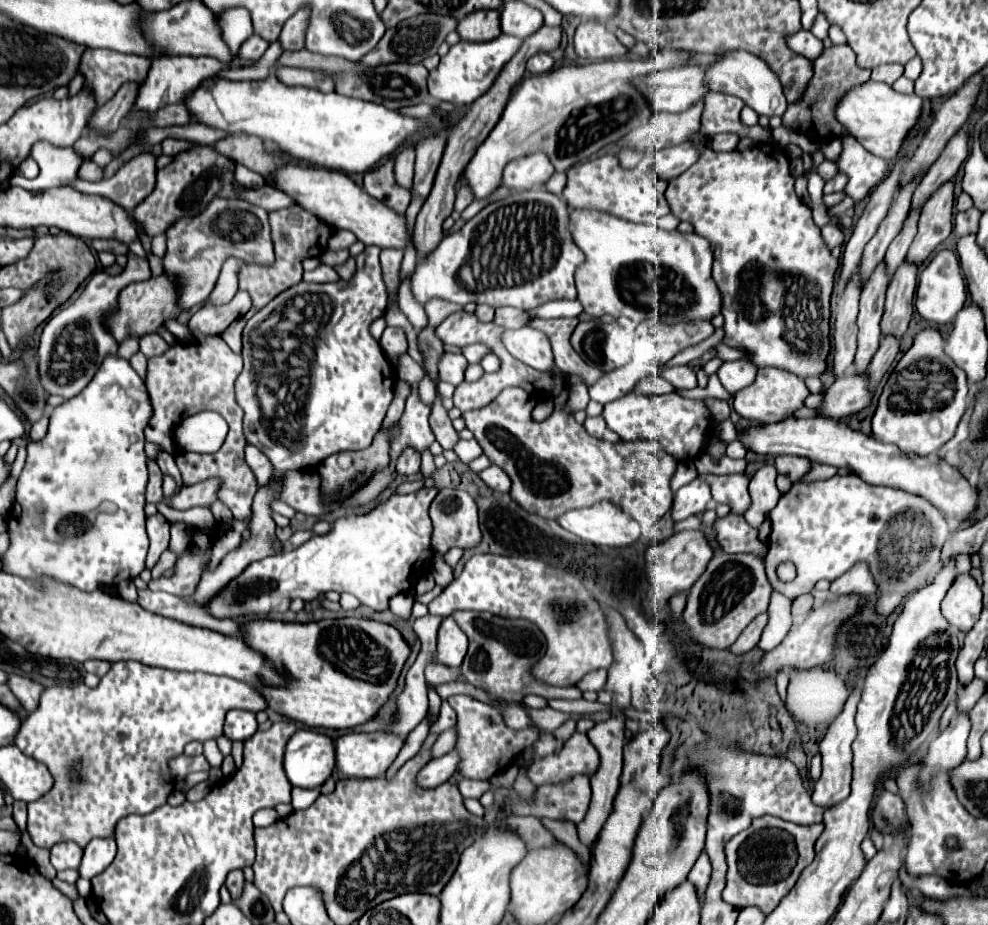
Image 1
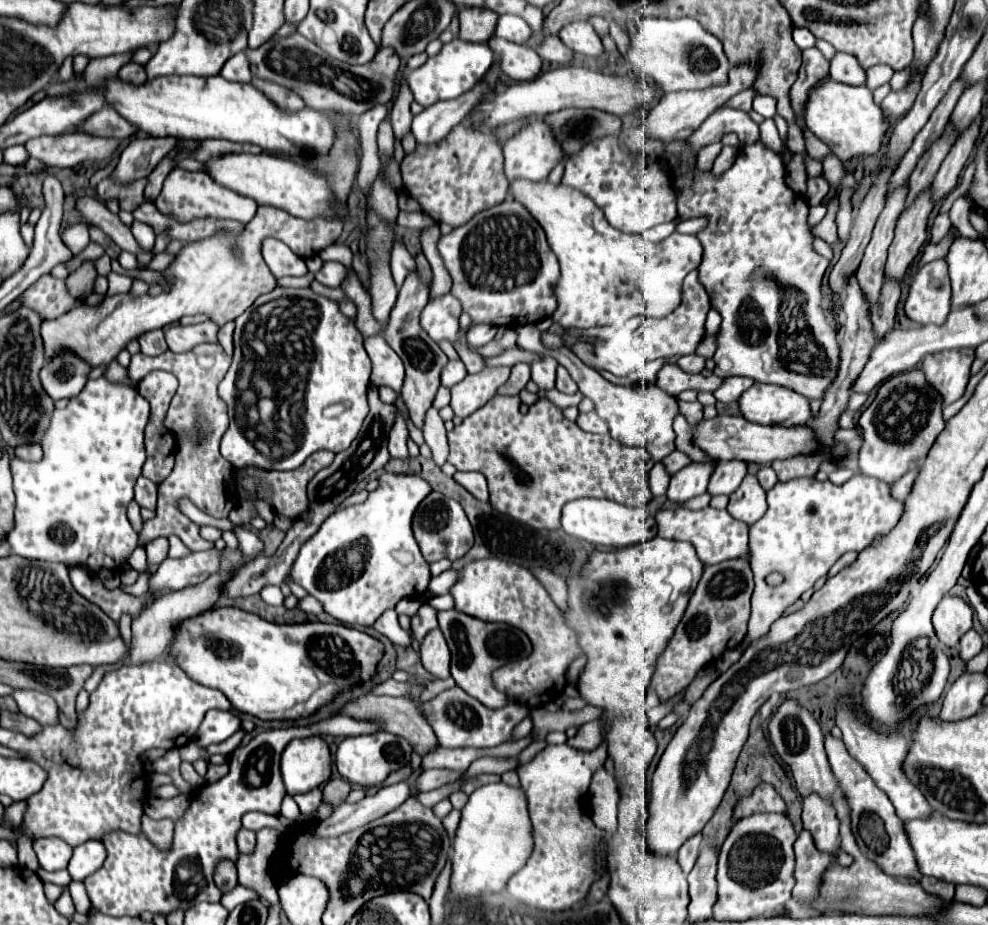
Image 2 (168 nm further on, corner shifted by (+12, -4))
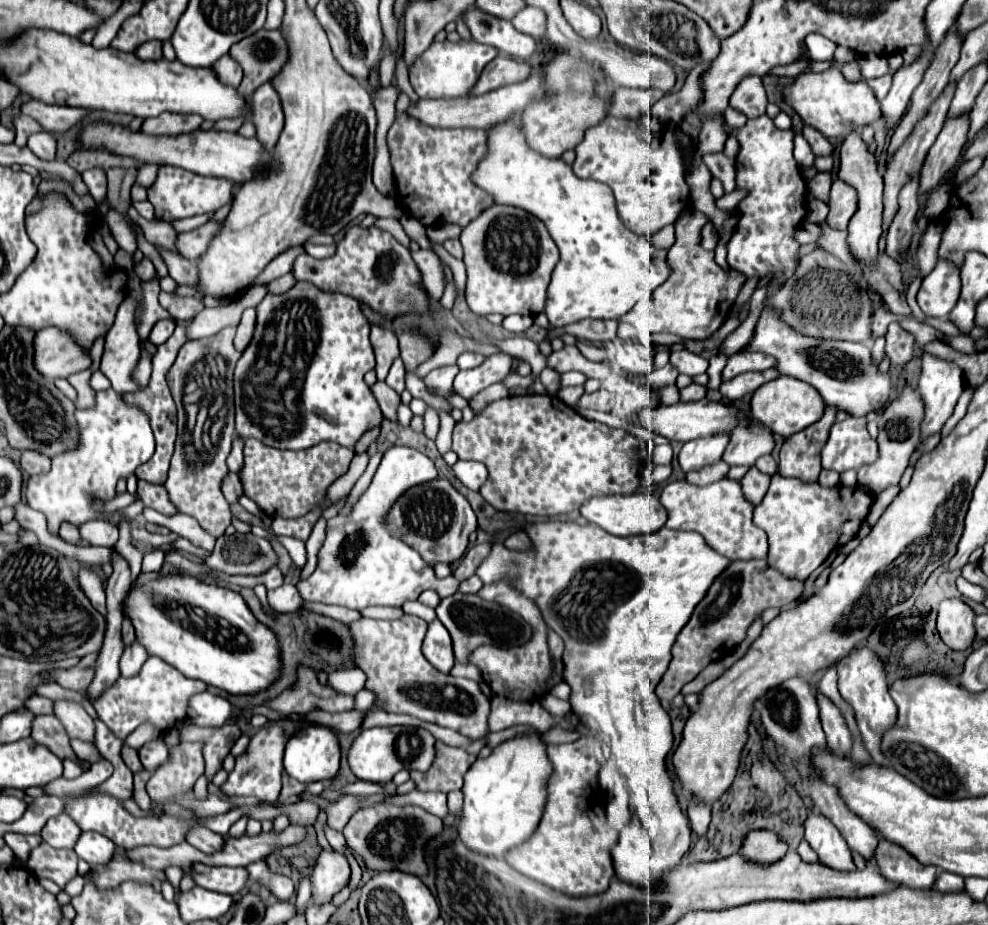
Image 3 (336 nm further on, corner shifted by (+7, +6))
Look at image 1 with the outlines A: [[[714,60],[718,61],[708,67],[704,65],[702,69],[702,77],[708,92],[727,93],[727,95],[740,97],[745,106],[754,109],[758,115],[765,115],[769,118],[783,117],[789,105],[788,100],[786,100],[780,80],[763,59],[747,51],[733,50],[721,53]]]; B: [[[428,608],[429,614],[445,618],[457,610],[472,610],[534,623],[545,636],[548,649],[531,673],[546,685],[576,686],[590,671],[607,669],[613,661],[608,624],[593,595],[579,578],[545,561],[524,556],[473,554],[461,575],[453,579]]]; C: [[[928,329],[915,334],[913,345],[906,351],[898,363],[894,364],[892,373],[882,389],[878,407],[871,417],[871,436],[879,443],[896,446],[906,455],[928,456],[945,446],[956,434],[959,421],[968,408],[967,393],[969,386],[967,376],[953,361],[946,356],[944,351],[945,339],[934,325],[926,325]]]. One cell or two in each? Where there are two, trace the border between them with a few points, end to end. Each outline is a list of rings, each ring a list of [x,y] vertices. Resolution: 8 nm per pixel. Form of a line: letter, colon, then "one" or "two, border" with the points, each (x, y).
A: one
B: one
C: one

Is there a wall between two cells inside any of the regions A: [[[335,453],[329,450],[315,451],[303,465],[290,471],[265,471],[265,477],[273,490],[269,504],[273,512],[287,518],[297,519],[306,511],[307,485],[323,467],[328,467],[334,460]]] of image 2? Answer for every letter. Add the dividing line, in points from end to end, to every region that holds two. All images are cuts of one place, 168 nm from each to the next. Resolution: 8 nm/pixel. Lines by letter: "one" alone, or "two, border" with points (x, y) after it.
A: one

